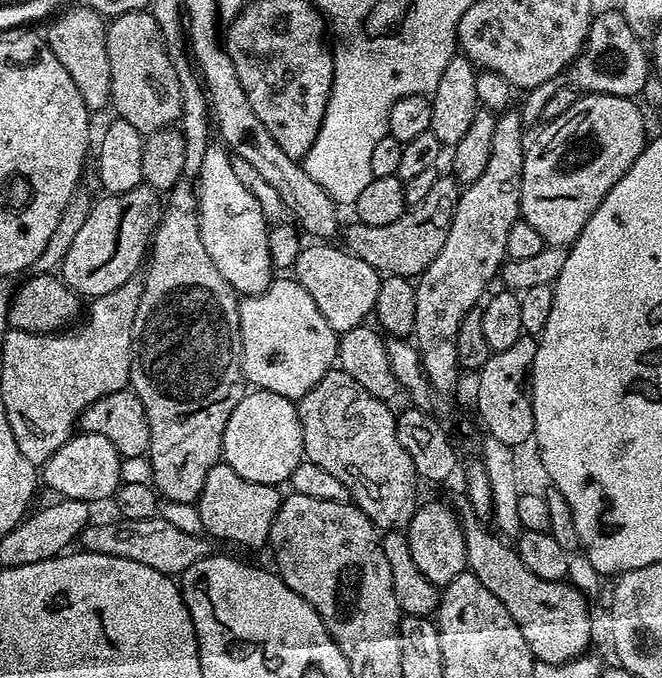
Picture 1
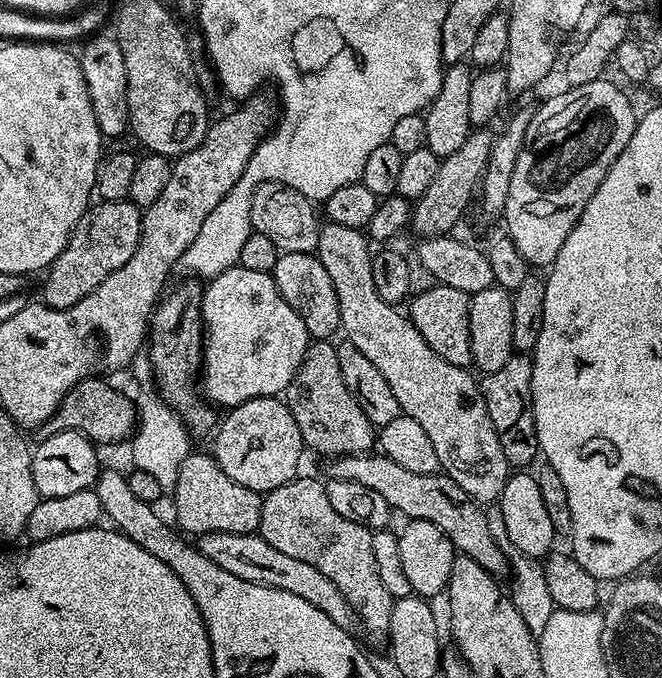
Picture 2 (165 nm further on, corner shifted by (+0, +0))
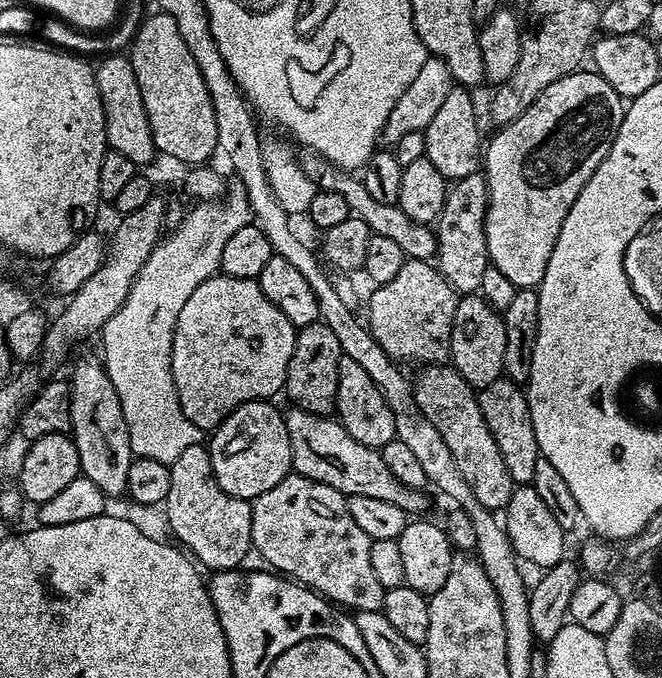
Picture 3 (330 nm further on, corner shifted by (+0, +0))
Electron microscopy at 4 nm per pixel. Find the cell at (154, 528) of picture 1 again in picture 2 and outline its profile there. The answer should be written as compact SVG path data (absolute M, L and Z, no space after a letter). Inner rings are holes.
M203 532L195 541L195 546L199 552L206 554L206 558L210 558L210 562L222 566L222 570L227 570L238 578L267 588L281 588L289 594L298 594L298 598L322 610L322 614L326 614L326 618L331 618L338 626L342 626L342 630L352 632L357 627L358 621L350 602L342 598L342 592L334 586L334 582L330 582L330 578L326 578L326 574L322 574L322 570L318 570L318 566L310 566L310 562L302 562L291 554L282 554L282 550L270 546L270 542L266 542L256 532Z

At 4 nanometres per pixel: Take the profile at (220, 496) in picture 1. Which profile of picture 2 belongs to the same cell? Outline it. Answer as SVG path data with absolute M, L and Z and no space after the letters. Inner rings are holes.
M199 450L189 452L178 470L178 482L170 489L170 496L176 507L175 523L181 533L199 538L203 532L246 534L259 529L264 496L246 486L238 486L238 482L222 470L215 455L208 453L207 456Z

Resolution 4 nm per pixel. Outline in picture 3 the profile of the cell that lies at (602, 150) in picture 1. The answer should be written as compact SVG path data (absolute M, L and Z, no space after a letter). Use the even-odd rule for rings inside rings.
M577 70L569 76L558 78L558 82L554 82L554 86L546 86L546 90L542 90L542 94L538 94L538 98L532 103L530 110L526 110L526 114L522 114L522 118L518 118L496 130L492 136L492 141L489 144L487 141L482 152L482 171L488 183L488 209L486 210L488 258L491 267L502 270L502 274L506 274L506 278L510 278L510 282L514 282L514 286L518 290L536 288L542 282L542 278L546 274L546 266L550 262L550 254L554 254L554 242L558 242L562 222L566 222L566 214L570 214L570 206L574 206L574 198L578 198L578 194L582 194L582 186L586 186L586 182L590 182L590 174L594 174L594 170L598 170L602 158L606 158L606 154L618 134L618 126L622 126L626 107L625 101L614 90L614 86L610 86L610 82L601 78L599 72L595 70L584 71Z

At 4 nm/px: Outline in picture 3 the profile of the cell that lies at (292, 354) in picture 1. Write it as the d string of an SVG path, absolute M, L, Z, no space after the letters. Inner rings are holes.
M217 274L202 282L182 306L174 326L172 377L186 418L201 430L215 430L238 406L279 393L297 331L290 318L262 294L259 279Z

